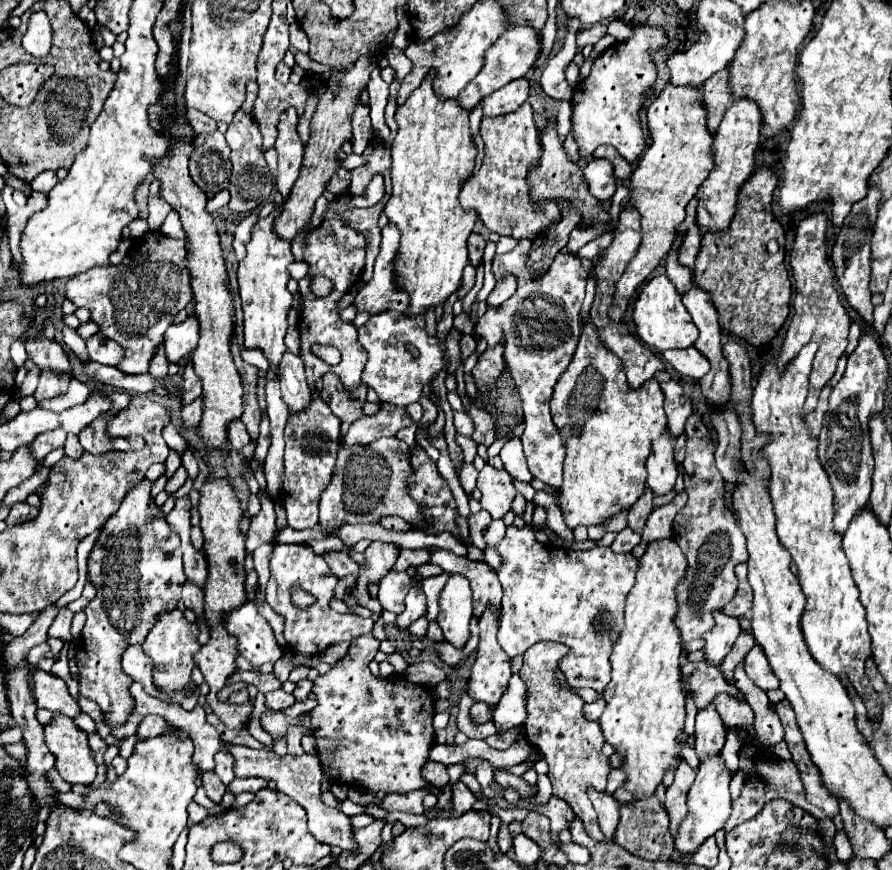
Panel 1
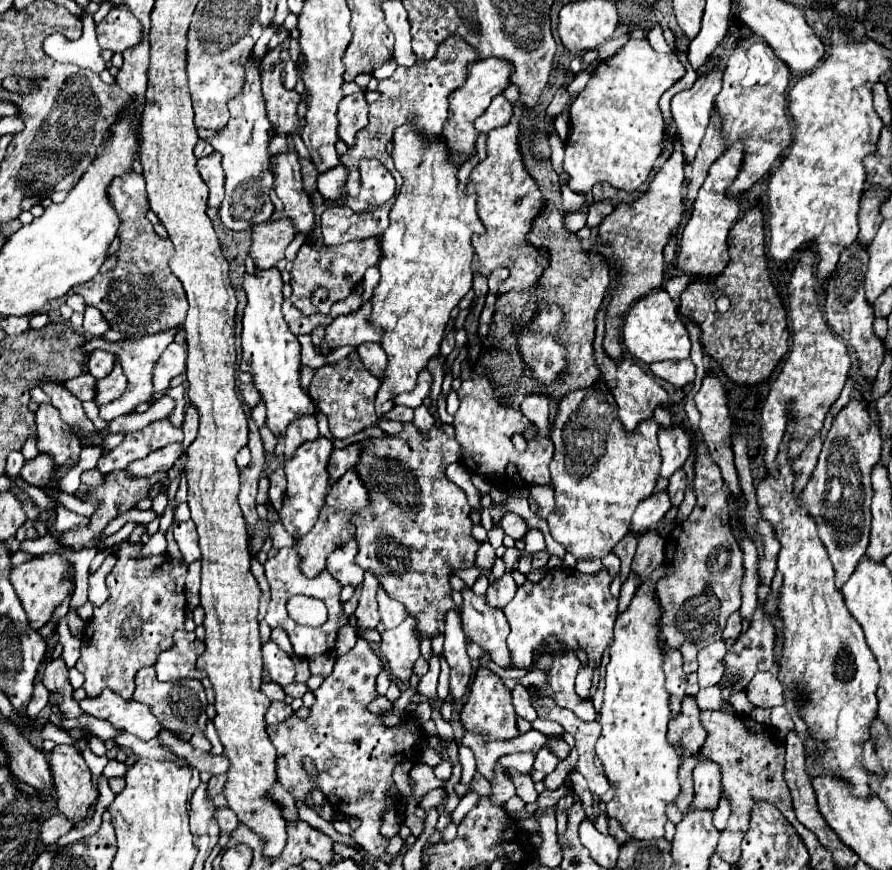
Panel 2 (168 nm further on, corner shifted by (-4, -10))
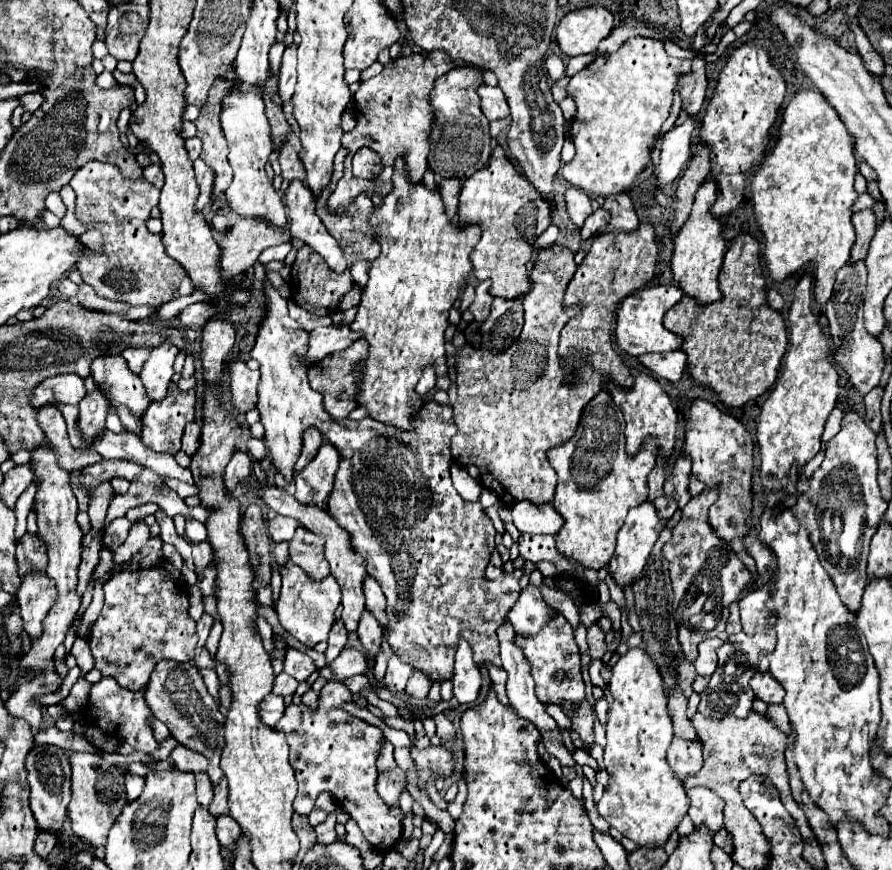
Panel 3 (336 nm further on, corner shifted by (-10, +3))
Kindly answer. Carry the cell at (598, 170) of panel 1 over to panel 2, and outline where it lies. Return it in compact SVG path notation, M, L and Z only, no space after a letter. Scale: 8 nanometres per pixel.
M602 199L602 201L592 201L590 211L588 211L588 227L596 227L602 223L602 219L612 211L612 201Z

